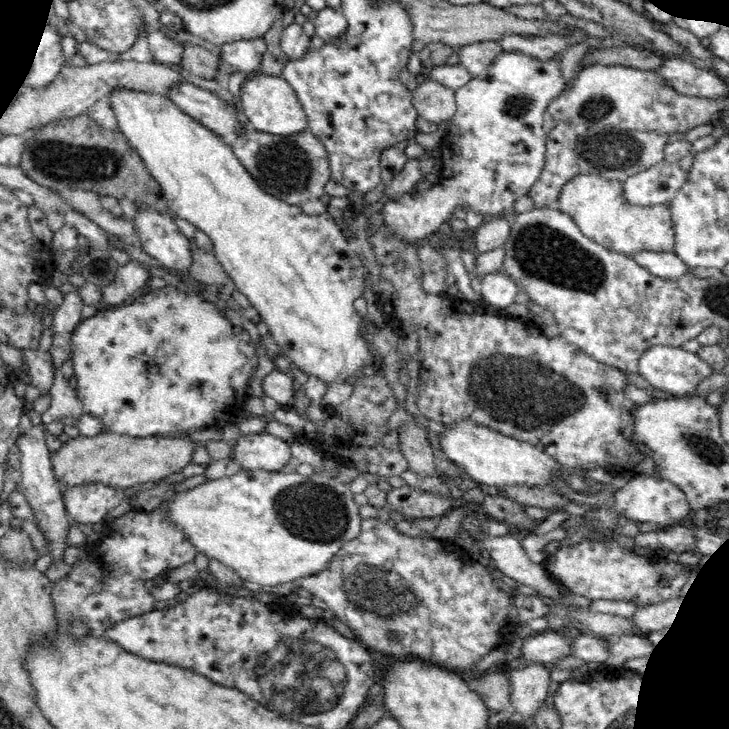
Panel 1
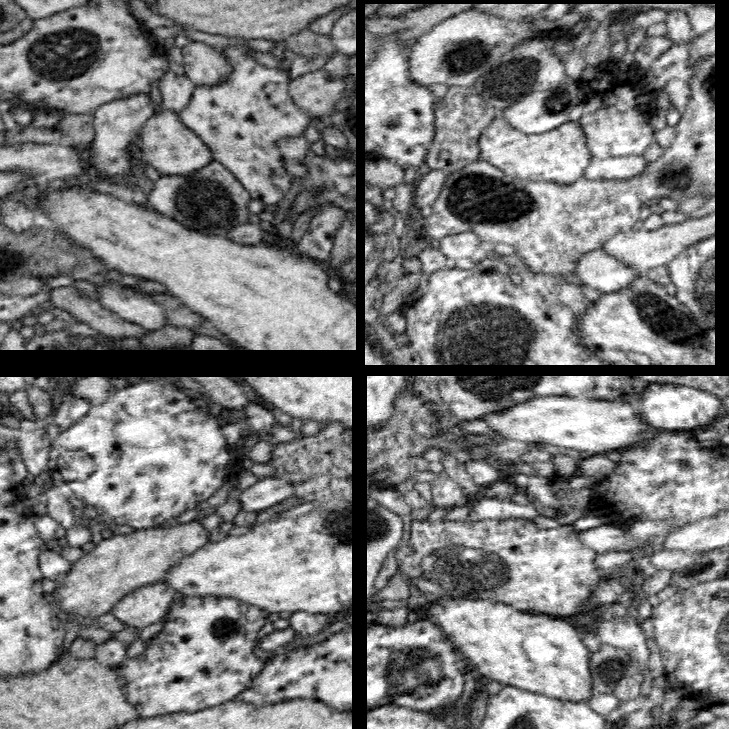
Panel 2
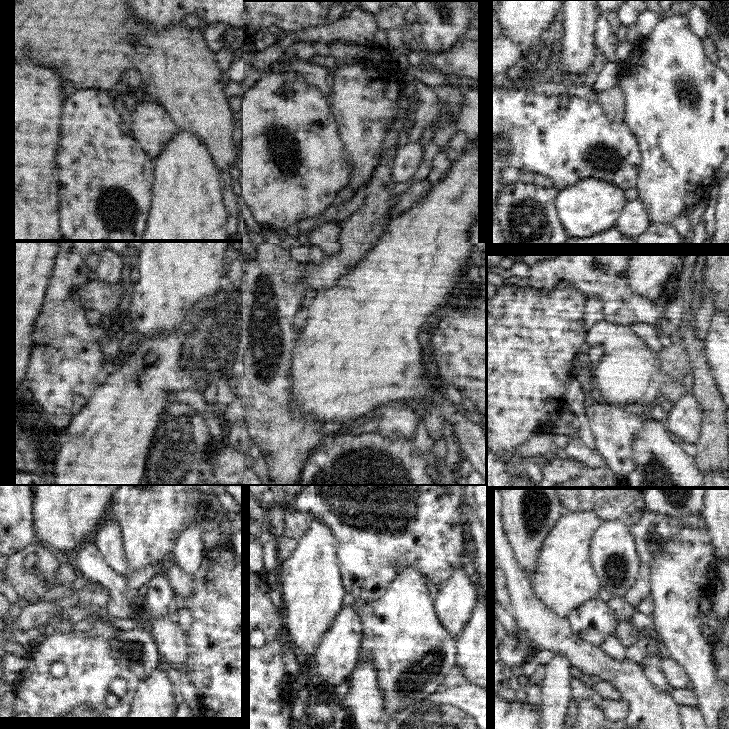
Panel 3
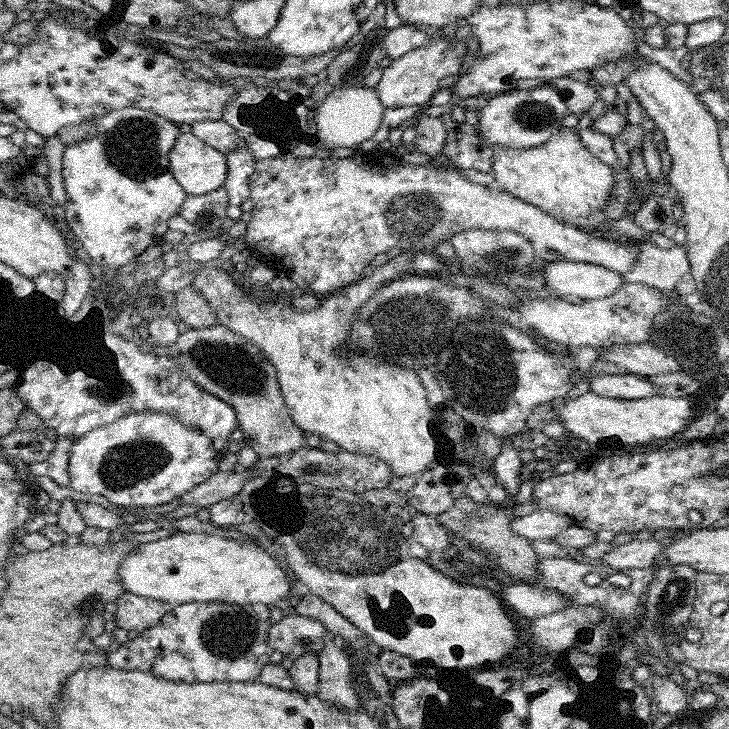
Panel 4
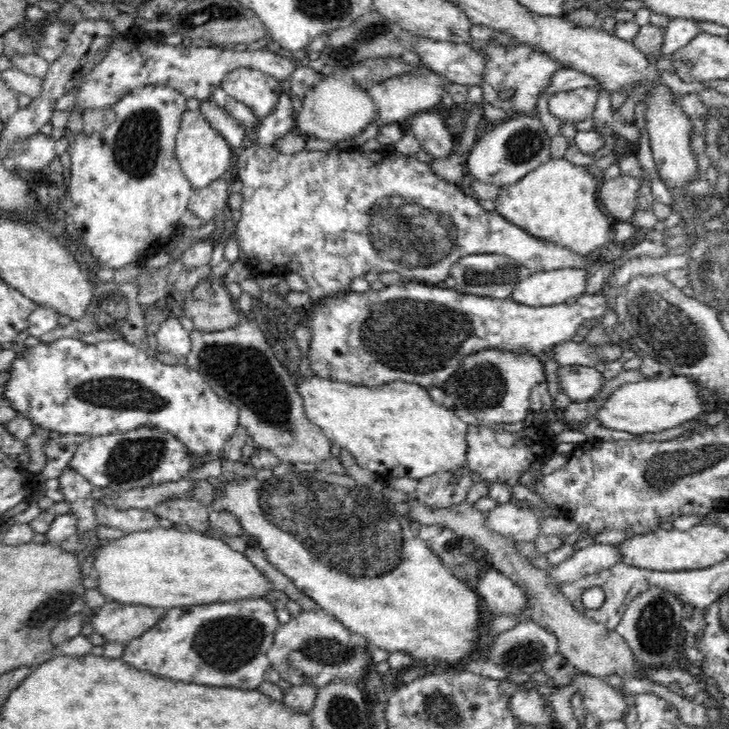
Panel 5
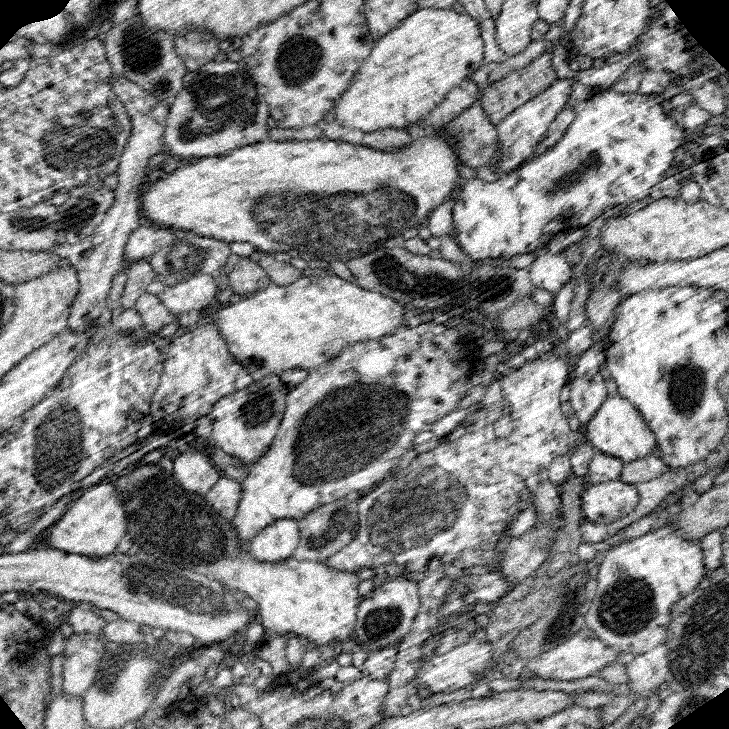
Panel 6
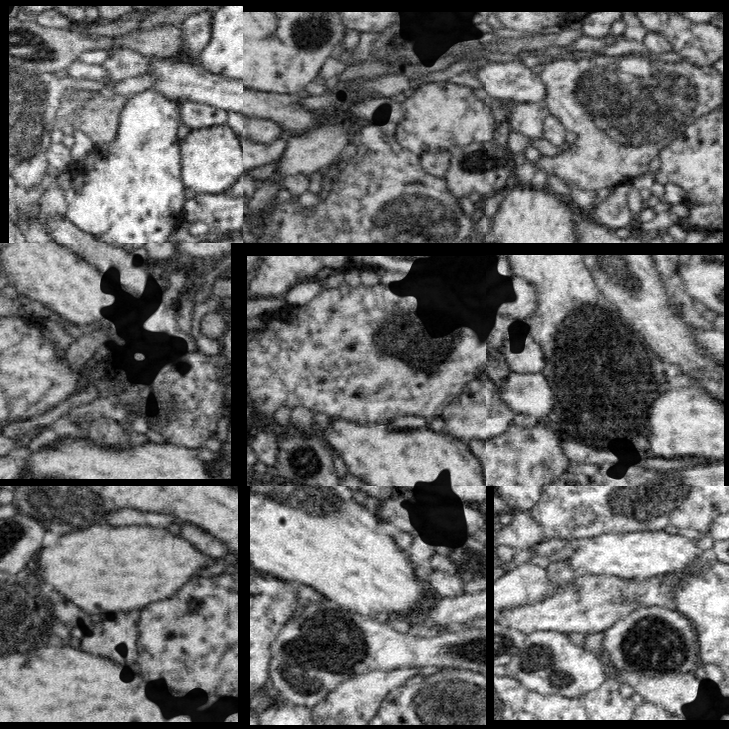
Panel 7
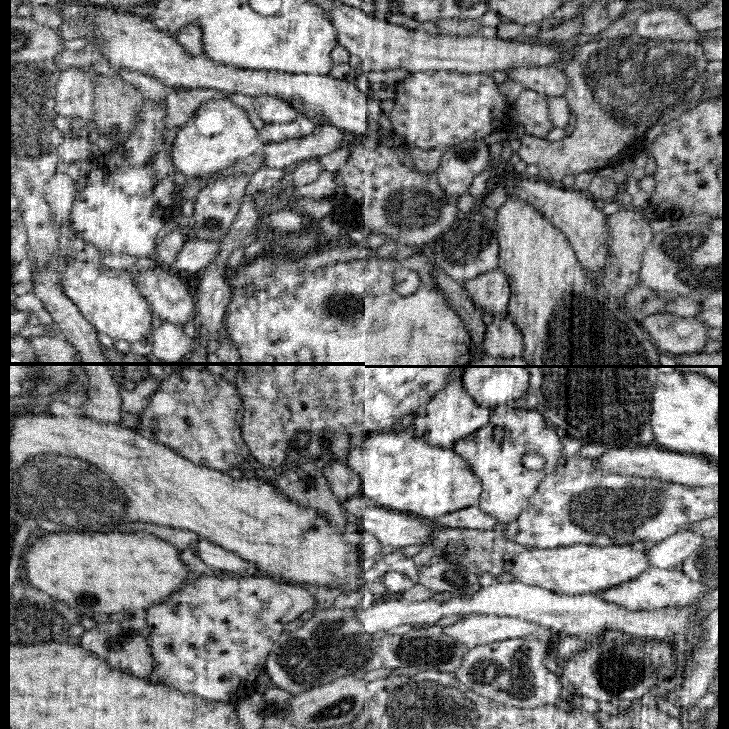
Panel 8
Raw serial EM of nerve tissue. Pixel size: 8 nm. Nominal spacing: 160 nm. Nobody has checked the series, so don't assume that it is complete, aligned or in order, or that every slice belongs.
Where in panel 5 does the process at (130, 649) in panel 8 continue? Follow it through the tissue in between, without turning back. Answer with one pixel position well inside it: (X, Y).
(119, 624)

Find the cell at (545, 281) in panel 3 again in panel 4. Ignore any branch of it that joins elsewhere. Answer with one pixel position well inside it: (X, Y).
(242, 163)

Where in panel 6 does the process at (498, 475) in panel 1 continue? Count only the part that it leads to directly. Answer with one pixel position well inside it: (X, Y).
(92, 525)

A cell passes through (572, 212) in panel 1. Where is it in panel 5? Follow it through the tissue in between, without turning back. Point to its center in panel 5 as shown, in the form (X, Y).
(559, 206)

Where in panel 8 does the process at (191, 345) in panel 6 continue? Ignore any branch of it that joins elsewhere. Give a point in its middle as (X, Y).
(508, 486)

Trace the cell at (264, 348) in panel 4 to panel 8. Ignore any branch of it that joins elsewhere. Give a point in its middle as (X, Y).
(403, 476)

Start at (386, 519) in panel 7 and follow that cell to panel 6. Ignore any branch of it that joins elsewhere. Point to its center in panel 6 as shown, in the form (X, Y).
(248, 277)

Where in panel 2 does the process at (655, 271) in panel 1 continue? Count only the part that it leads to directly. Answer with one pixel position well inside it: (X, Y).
(622, 167)

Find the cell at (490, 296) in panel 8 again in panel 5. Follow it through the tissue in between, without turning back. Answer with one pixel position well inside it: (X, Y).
(548, 288)

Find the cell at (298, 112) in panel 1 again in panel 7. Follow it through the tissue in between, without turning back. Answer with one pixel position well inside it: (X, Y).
(206, 167)

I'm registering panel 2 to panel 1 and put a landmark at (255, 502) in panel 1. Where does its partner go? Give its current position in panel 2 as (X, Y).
(302, 537)

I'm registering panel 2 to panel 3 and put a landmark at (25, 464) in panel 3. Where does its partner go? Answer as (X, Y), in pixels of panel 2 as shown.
(485, 707)

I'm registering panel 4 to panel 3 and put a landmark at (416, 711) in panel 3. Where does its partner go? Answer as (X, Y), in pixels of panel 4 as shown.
(719, 318)

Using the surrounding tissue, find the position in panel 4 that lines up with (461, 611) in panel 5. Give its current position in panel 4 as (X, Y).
(455, 606)

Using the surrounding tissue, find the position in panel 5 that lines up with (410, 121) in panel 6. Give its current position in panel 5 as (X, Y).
(186, 538)

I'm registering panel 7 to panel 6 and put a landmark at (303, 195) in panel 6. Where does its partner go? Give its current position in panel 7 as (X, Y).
(324, 537)

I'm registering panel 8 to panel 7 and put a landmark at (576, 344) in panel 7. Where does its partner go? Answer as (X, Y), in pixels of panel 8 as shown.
(567, 328)

